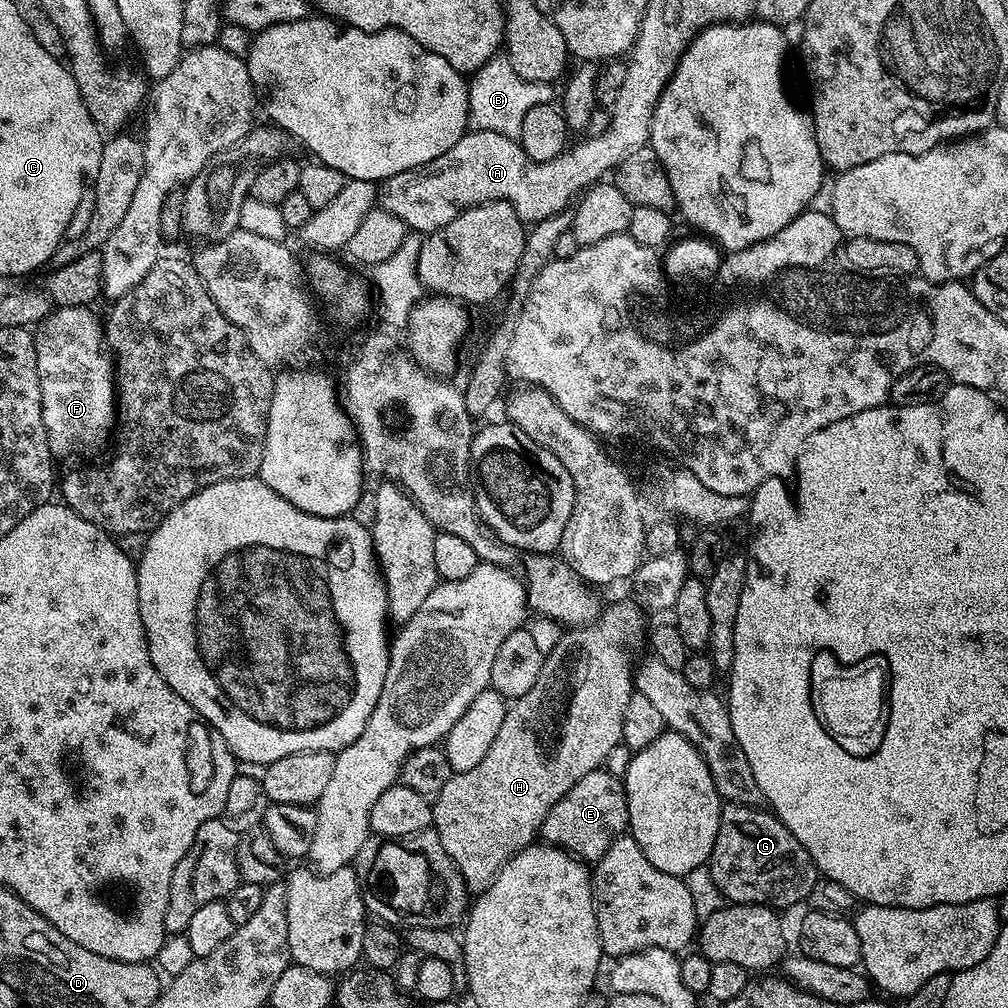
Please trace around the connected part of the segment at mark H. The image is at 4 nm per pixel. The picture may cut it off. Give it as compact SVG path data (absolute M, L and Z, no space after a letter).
M635 603L629 604L612 604L603 609L595 620L583 625L573 627L571 630L565 631L561 635L554 650L551 650L544 657L544 665L538 674L538 682L534 682L534 686L530 686L530 690L526 694L515 697L511 701L510 707L507 709L504 721L498 729L498 734L494 737L494 742L487 750L486 756L482 758L478 766L471 767L465 772L457 772L451 776L446 782L446 786L442 786L442 790L434 797L432 804L432 824L434 825L437 838L445 847L445 852L454 862L454 866L461 874L465 884L469 889L483 890L492 883L492 879L500 872L500 867L505 864L508 859L516 852L520 852L523 848L533 843L534 837L539 833L540 827L544 825L546 814L550 814L550 810L556 805L565 794L568 793L574 785L582 778L586 778L586 774L597 771L605 763L607 754L610 750L621 743L622 736L622 718L626 714L626 702L630 702L634 691L634 663L628 657L628 648L632 648L640 639L645 639L646 624L644 628L644 620L641 609Z

